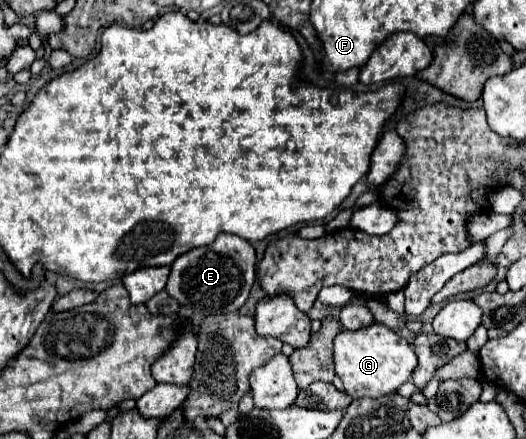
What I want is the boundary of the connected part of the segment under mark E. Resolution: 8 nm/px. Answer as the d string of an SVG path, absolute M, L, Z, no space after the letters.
M219 234L209 246L191 248L171 264L171 276L165 286L181 308L193 318L205 318L225 312L237 312L255 284L255 248L235 234Z

